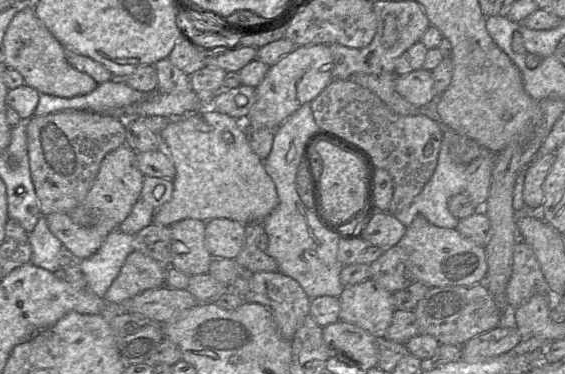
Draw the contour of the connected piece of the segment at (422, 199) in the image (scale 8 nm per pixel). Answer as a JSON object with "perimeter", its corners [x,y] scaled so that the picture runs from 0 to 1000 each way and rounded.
{"perimeter":[[[784,369],[772,452],[763,479],[754,489],[747,511],[733,529],[731,540],[720,556],[701,570],[697,578],[719,610],[729,596],[733,583],[738,578],[749,578],[768,604],[805,612],[812,588],[796,570],[791,540],[798,524],[823,513],[827,492],[825,449],[825,441],[812,439],[802,428]]]}

